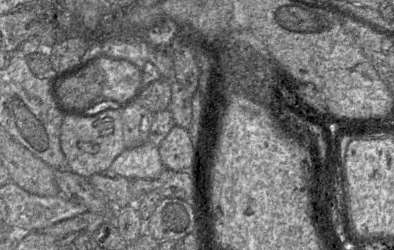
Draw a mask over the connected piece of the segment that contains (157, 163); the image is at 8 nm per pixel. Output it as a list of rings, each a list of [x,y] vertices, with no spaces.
[[[150,142],[125,149],[109,169],[128,180],[146,179],[156,181],[164,170],[158,147]]]

